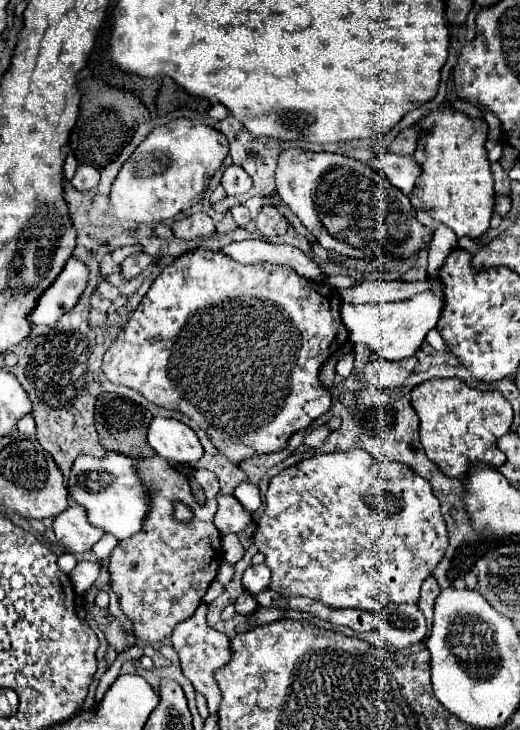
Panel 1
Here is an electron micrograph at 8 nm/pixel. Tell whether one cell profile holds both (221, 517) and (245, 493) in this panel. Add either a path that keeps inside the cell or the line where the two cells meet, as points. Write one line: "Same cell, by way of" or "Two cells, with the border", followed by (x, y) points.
Two cells, with the border (234, 495), (236, 497), (236, 500), (238, 500), (238, 502), (240, 502), (240, 504), (242, 504), (242, 506), (251, 515), (253, 515)

